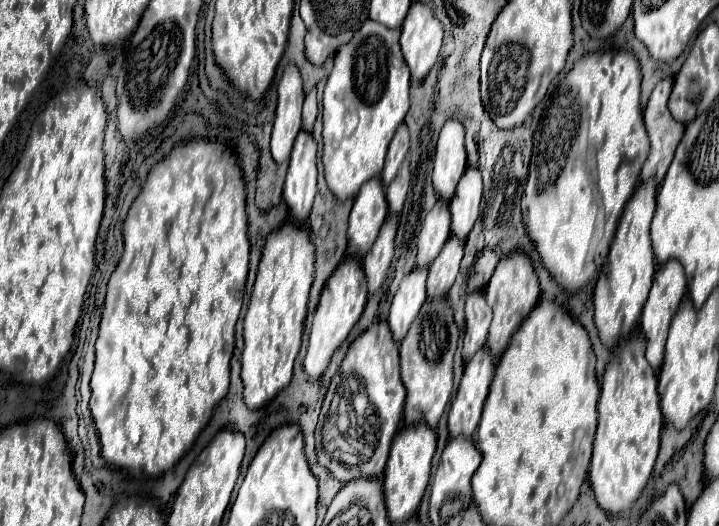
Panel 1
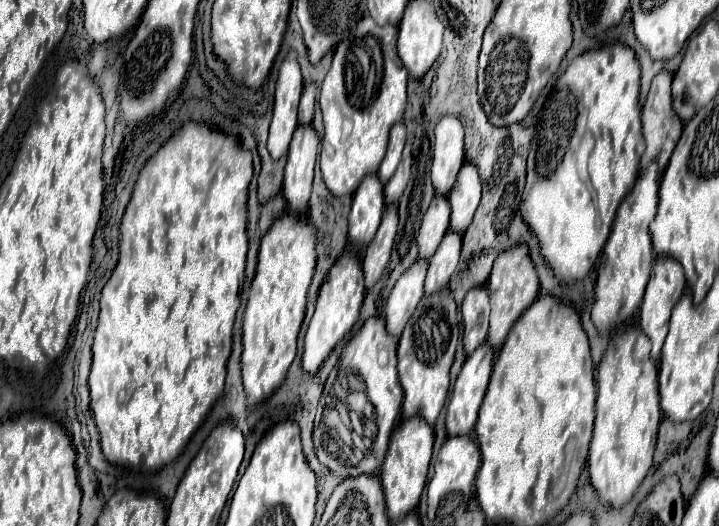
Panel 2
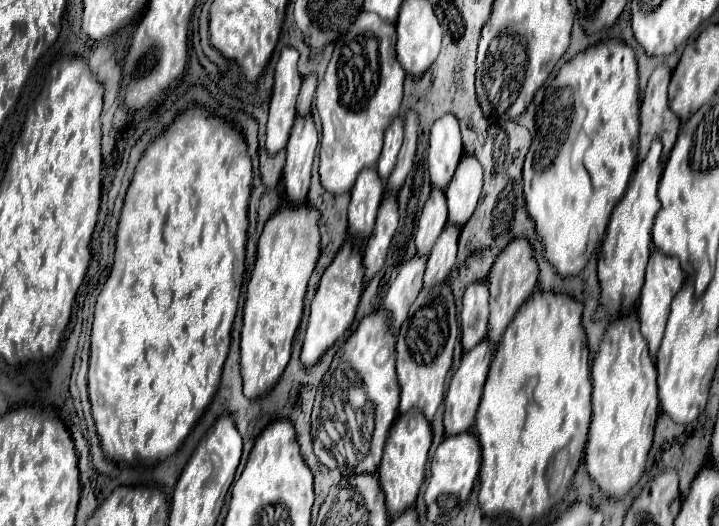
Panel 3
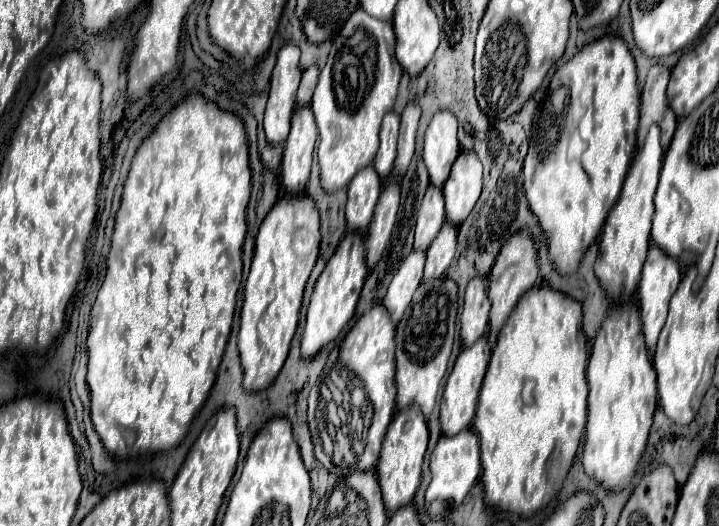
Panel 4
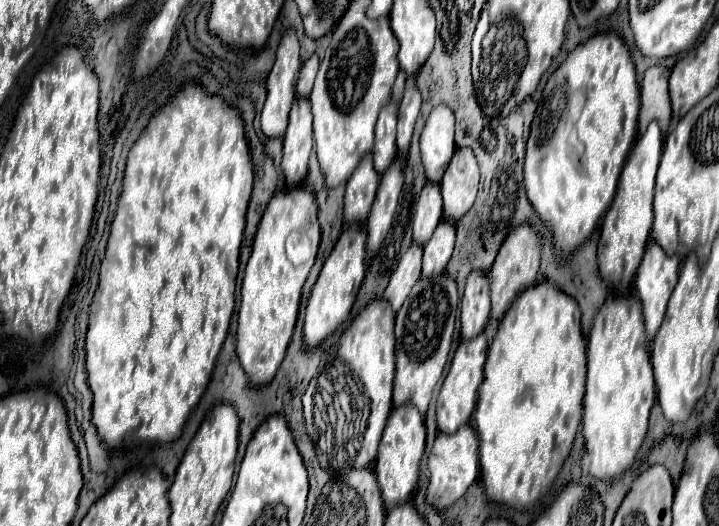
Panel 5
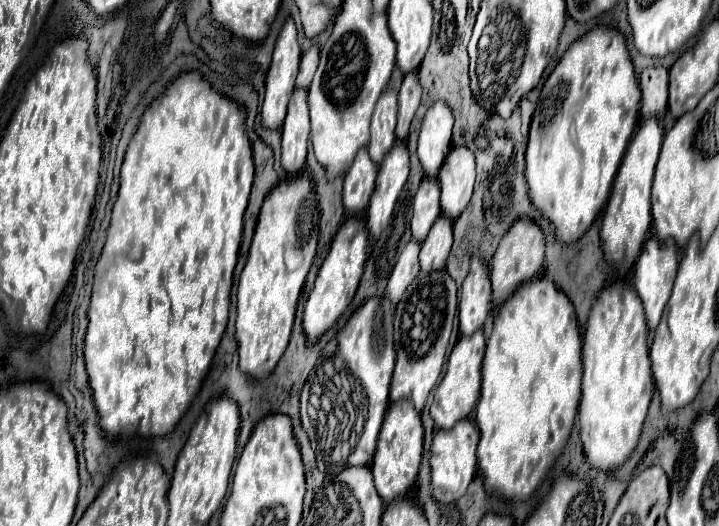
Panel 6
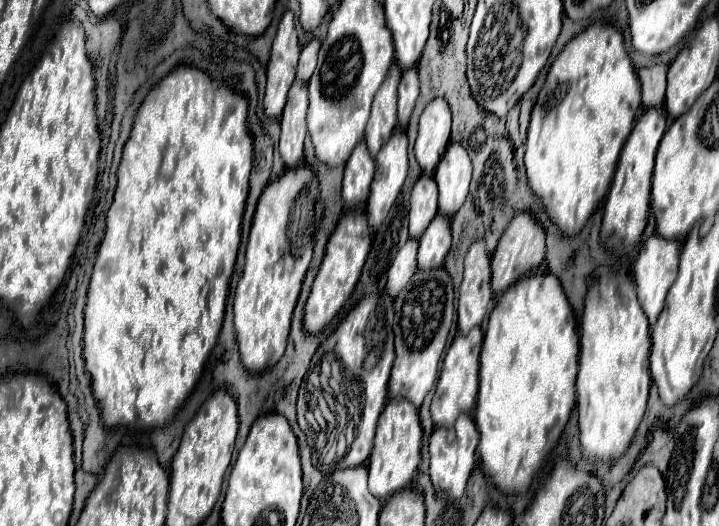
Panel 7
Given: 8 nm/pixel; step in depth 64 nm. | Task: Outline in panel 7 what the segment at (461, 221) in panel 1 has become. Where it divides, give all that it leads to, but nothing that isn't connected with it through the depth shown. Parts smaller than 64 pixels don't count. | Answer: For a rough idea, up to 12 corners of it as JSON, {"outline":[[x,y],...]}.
{"outline":[[452,142],[436,166],[438,212],[452,216],[468,196],[472,164]]}

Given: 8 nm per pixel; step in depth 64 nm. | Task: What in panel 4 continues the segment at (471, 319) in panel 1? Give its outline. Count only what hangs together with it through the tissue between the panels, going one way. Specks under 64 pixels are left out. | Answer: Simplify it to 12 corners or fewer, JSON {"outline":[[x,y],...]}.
{"outline":[[488,278],[468,282],[462,308],[462,344],[486,332]]}

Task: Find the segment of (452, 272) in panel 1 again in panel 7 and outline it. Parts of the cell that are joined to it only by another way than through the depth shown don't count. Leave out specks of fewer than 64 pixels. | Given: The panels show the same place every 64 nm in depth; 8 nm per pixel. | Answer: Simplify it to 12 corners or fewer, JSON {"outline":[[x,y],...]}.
{"outline":[[438,214],[418,240],[418,268],[438,268],[450,250],[450,220]]}

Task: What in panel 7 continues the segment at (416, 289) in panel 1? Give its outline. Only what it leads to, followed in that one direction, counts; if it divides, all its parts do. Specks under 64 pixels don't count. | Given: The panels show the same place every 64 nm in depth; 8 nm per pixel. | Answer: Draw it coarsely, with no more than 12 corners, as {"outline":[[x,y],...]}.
{"outline":[[410,238],[388,268],[394,298],[416,272],[418,242]]}

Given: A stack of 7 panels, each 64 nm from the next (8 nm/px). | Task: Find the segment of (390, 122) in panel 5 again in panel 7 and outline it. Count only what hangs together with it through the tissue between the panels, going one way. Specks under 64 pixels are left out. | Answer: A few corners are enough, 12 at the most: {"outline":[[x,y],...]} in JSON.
{"outline":[[392,64],[374,96],[366,126],[372,156],[396,128],[396,88],[402,70]]}

